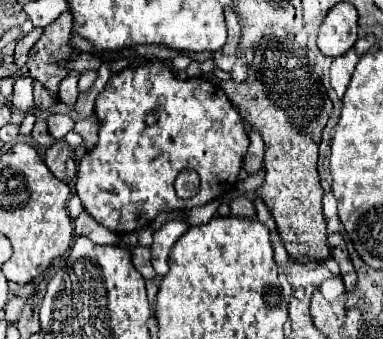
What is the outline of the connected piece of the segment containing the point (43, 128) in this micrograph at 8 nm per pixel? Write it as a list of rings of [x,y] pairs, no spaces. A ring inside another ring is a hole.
[[[46,120],[36,122],[36,126],[34,126],[34,130],[32,130],[32,138],[34,138],[42,148],[50,148],[50,146],[56,142],[54,136],[50,136],[50,132],[48,132]]]

